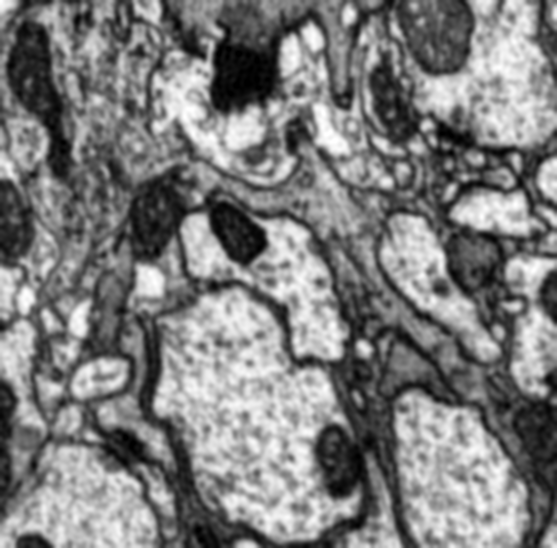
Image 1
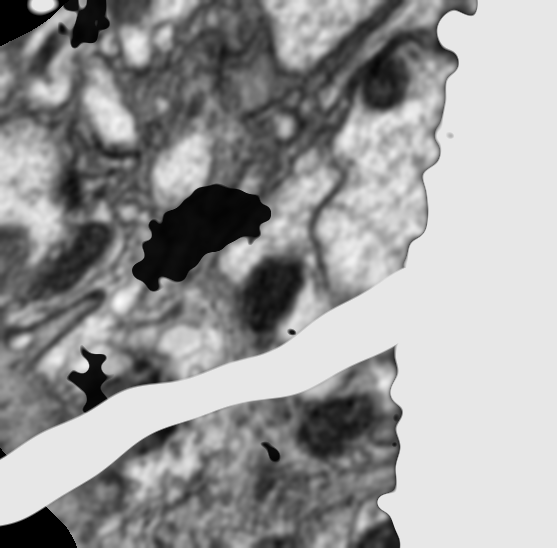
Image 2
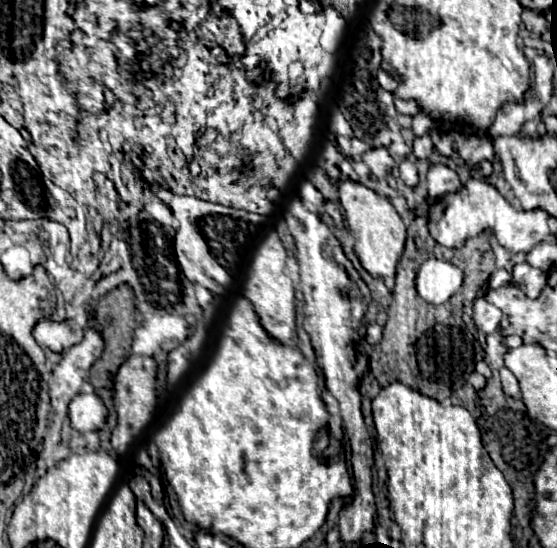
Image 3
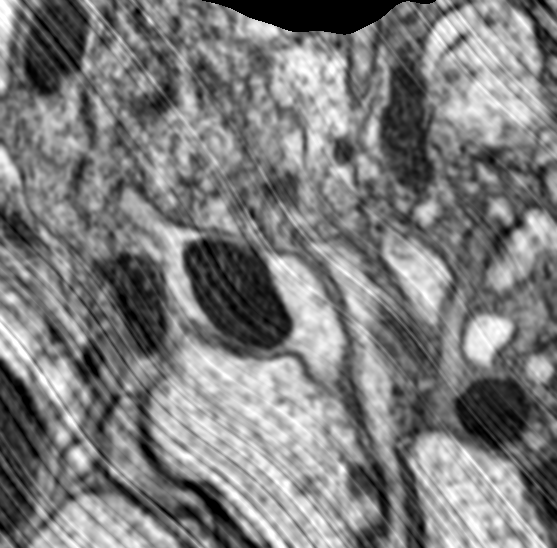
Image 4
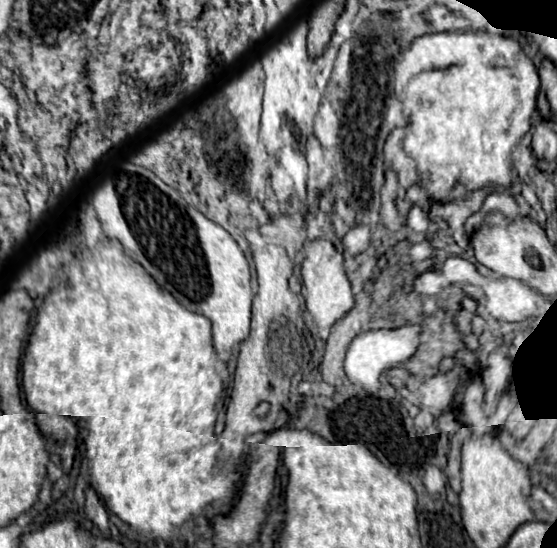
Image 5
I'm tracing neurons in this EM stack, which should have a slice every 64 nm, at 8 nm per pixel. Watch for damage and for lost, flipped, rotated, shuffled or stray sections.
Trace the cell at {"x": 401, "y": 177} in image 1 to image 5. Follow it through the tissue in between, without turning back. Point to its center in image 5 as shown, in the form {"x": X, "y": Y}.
{"x": 357, "y": 240}

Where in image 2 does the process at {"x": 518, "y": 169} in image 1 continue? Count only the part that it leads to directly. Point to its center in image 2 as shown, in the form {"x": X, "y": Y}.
{"x": 60, "y": 133}

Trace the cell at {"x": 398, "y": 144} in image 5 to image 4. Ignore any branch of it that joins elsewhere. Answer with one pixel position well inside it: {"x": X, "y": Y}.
{"x": 443, "y": 134}

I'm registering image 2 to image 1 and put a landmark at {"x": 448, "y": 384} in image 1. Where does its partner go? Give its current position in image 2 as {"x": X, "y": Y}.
{"x": 259, "y": 36}

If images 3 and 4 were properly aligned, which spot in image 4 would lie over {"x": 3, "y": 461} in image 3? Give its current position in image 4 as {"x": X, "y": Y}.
{"x": 1, "y": 514}

